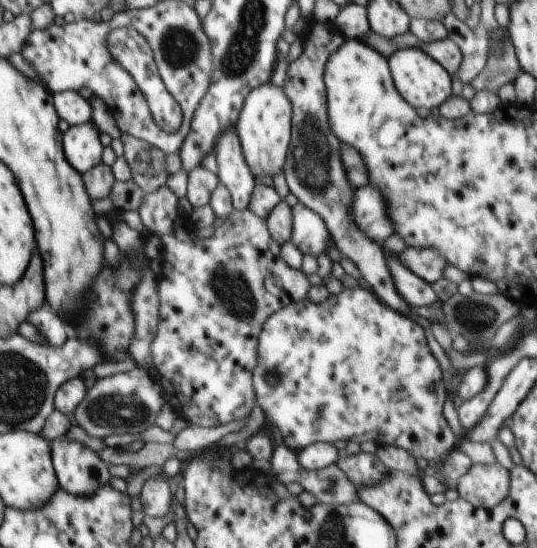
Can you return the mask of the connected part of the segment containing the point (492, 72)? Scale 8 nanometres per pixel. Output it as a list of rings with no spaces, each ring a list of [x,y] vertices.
[[[508,33],[504,45],[503,53],[498,56],[490,48],[487,64],[480,75],[474,78],[471,83],[476,92],[489,91],[498,94],[498,89],[502,85],[510,81],[513,82],[521,73],[519,61]]]

